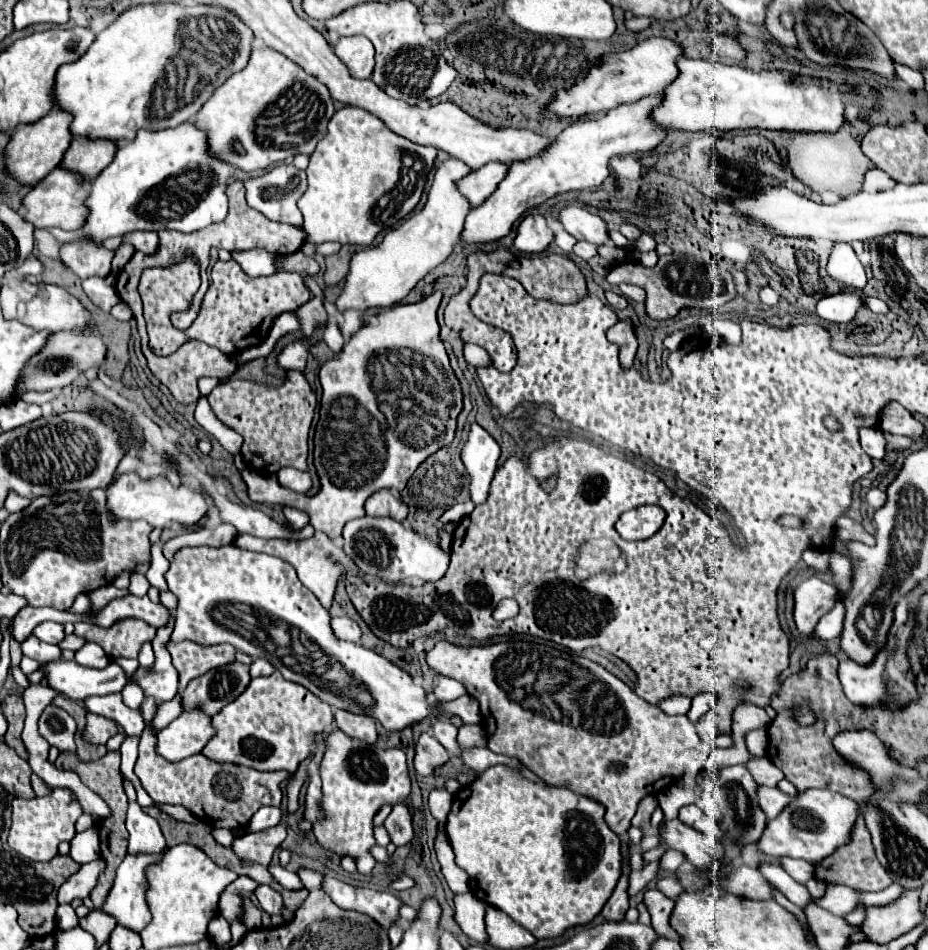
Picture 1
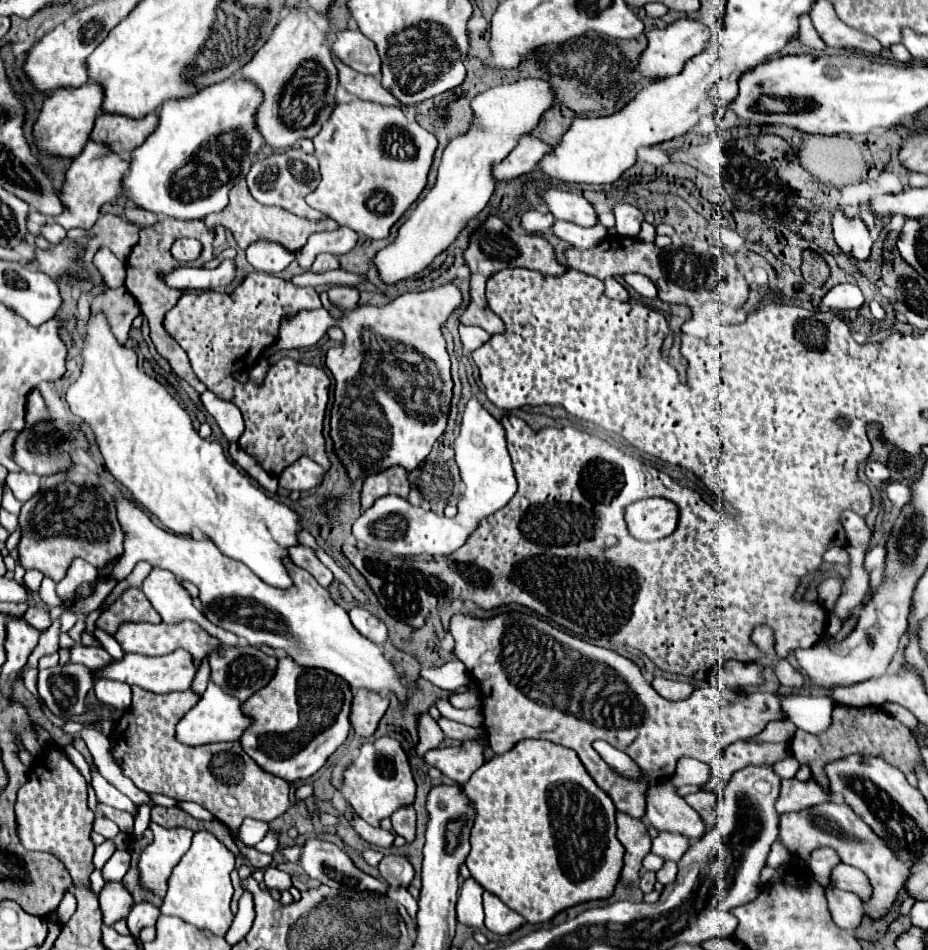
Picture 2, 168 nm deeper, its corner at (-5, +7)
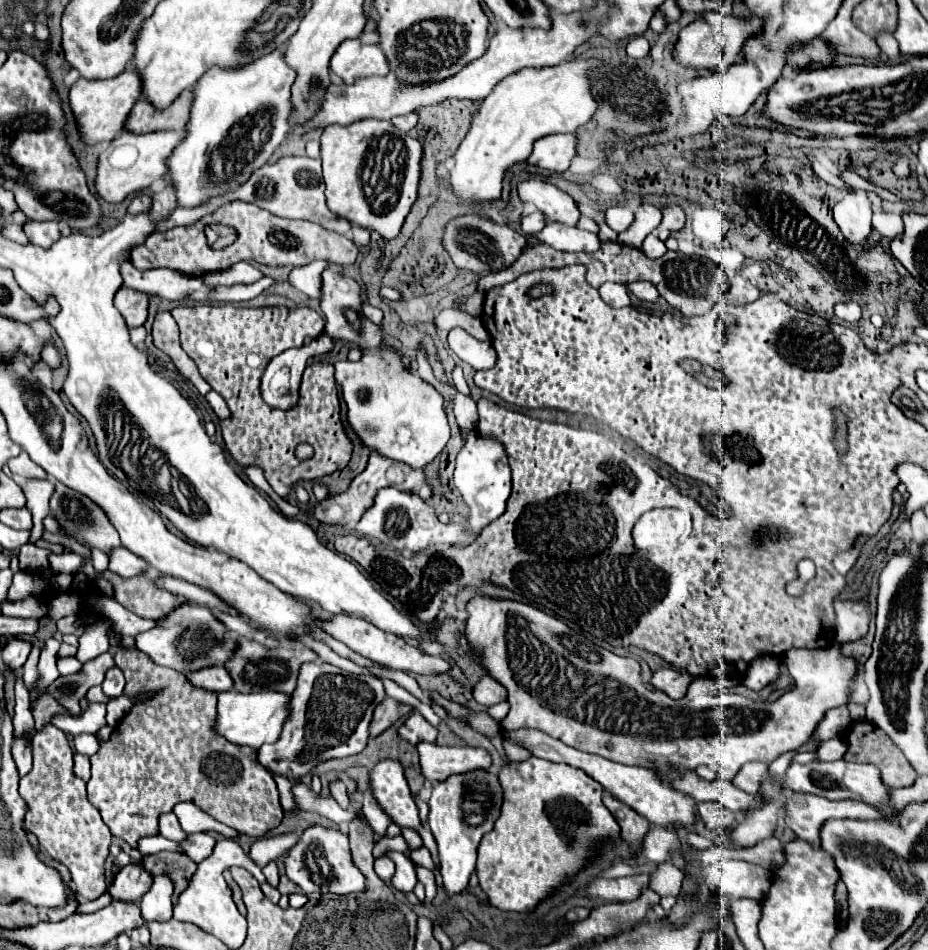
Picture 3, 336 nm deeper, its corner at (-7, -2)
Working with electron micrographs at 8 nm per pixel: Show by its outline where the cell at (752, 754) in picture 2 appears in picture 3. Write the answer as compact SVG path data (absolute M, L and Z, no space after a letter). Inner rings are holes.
M846 705L836 707L836 709L828 711L828 713L824 715L824 719L818 723L818 727L816 727L816 735L814 735L814 737L816 737L818 741L832 739L832 737L840 735L850 723L852 723L852 721L850 721L850 715L848 715Z

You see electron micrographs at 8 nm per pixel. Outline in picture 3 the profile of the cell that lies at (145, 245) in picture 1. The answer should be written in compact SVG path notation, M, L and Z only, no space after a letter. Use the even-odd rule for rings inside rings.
M138 193L136 197L132 197L132 203L128 207L130 213L140 213L140 211L146 211L150 205L150 195L148 193Z

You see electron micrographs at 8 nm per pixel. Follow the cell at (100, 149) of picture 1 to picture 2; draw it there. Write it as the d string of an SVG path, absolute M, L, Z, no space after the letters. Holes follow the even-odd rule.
M100 114L96 116L90 140L106 144L114 154L122 156L138 148L154 132L156 122L156 114L150 114L142 120L132 120L116 114Z

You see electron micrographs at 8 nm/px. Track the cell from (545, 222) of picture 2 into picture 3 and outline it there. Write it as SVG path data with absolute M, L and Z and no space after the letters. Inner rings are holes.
M534 211L534 213L530 213L530 215L520 219L520 229L522 229L524 235L538 233L544 225L546 225L546 221L544 221L544 215L540 211Z

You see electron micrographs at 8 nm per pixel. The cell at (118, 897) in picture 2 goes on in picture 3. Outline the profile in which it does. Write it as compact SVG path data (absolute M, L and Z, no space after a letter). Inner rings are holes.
M128 865L118 873L116 881L108 887L108 891L114 899L138 903L140 897L150 889L152 881L152 873L148 873L142 865Z

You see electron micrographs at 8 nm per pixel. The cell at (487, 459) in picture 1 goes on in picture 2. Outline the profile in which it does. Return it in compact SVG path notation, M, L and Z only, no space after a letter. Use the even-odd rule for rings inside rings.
M476 398L466 404L462 416L462 430L454 444L456 464L460 466L460 476L466 486L464 498L458 504L458 516L446 518L434 512L410 512L410 502L400 496L382 496L374 502L374 506L354 522L352 534L356 540L364 542L368 548L380 550L386 554L394 554L402 558L416 556L446 556L456 552L468 538L468 534L476 528L478 520L494 514L504 508L512 496L516 494L516 478L512 470L512 462L506 450L506 436L502 424L492 418Z

